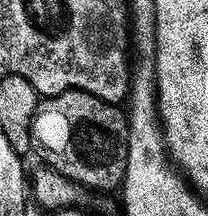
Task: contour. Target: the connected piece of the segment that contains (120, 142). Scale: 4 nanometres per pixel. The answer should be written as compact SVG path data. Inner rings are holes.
M73 90L45 97L35 110L30 126L33 143L42 147L46 159L43 161L49 167L87 190L99 188L102 194L109 193L106 192L109 188L117 189L126 177L127 131L128 116L119 105Z

